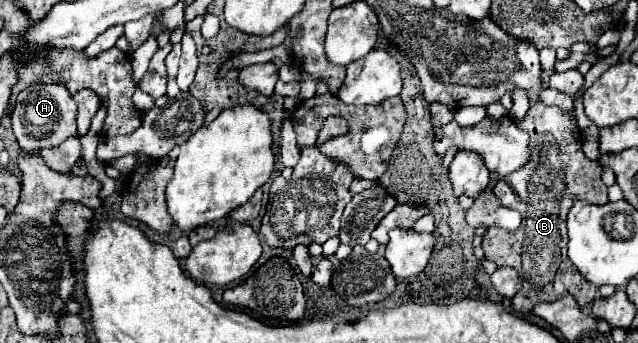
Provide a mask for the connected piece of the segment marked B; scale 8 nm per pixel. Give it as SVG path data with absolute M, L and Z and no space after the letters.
M533 104L527 110L525 118L517 126L529 134L531 158L519 168L519 172L511 172L501 182L497 182L493 192L501 200L503 206L507 206L511 210L517 210L521 214L523 222L521 222L517 232L505 232L503 228L489 228L485 232L483 244L481 244L483 250L485 250L485 258L493 260L497 266L511 266L511 268L515 268L519 272L519 276L523 280L523 288L511 300L513 308L517 312L527 316L537 302L547 302L547 300L551 302L551 300L561 298L563 294L575 296L577 304L583 308L585 304L595 300L597 286L589 284L577 272L577 268L573 268L573 262L567 256L567 212L569 212L569 208L571 208L575 198L583 198L583 200L593 202L593 204L609 202L607 186L601 180L603 168L599 166L597 160L589 160L583 154L581 144L573 136L573 132L575 132L573 120L567 114L563 114L559 108L549 108L549 106L543 106L543 104Z

